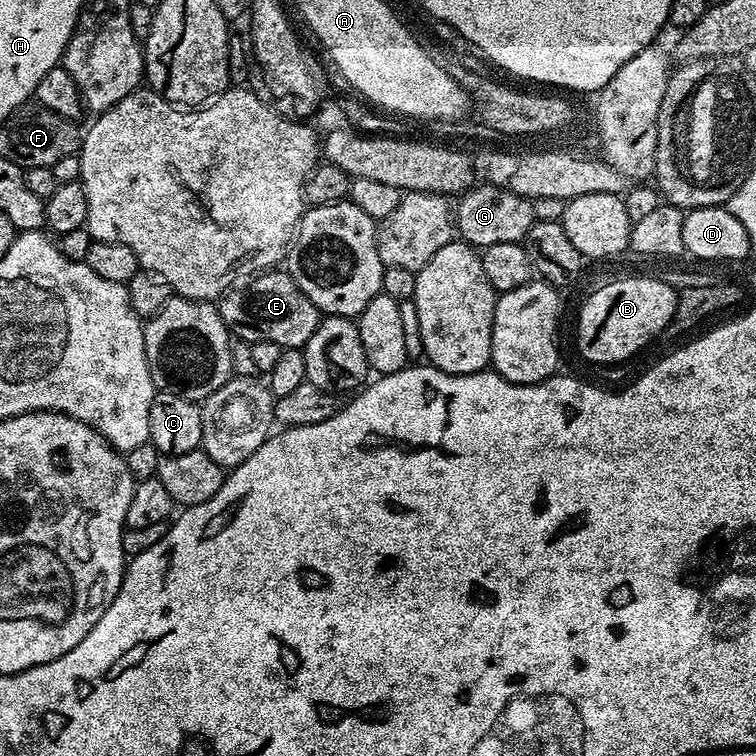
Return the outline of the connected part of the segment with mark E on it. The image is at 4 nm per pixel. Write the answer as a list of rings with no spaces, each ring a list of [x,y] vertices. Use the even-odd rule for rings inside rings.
[[[265,270],[253,275],[248,282],[245,288],[237,287],[225,292],[218,301],[220,317],[229,333],[235,339],[245,340],[251,345],[274,342],[279,348],[303,349],[310,334],[314,334],[314,330],[320,325],[320,309],[314,306],[314,302],[310,302],[310,298],[306,298],[306,294],[302,294],[287,271]]]

